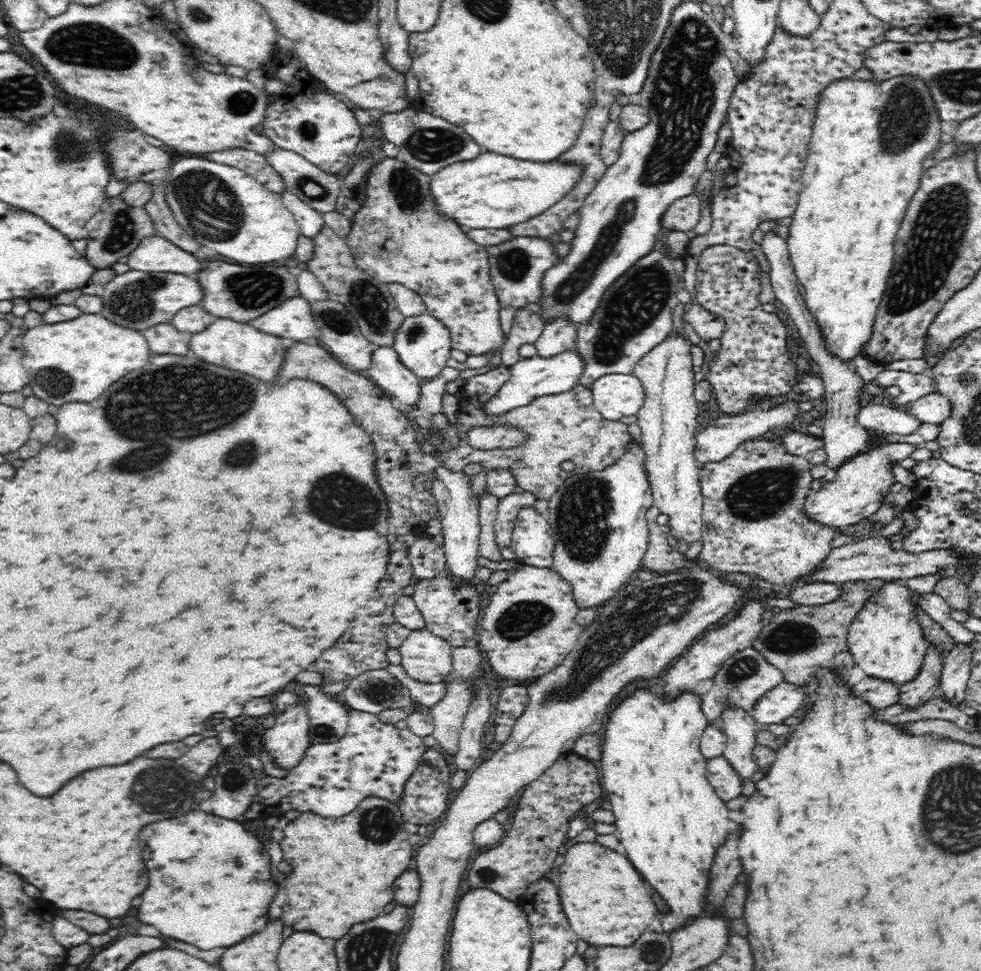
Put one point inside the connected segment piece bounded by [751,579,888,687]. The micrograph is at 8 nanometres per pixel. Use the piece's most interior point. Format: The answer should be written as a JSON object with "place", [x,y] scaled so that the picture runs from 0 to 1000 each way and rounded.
{"place":[812,660]}

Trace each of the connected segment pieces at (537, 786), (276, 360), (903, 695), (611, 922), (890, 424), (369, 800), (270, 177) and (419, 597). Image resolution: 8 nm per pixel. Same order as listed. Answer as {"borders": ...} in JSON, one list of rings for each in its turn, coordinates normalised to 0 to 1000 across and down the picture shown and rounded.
{"borders":[[[[583,773],[573,775],[550,801],[536,808],[526,836],[522,837],[520,855],[515,855],[513,864],[505,873],[483,884],[477,896],[479,917],[502,917],[527,929],[541,908],[555,904],[564,896],[569,873],[579,857],[582,843],[593,831],[613,822],[615,816],[608,786]]],[[[234,327],[220,329],[210,340],[197,344],[193,356],[208,373],[249,383],[259,389],[265,389],[267,393],[281,393],[291,370],[291,360],[294,359],[281,345],[259,339],[254,332],[241,332]]],[[[947,664],[938,692],[934,698],[915,709],[915,723],[922,728],[935,730],[949,719],[958,718],[958,692],[961,676],[954,666]]],[[[608,865],[580,869],[575,890],[570,892],[569,917],[575,939],[581,947],[583,958],[591,968],[603,974],[644,974],[652,962],[661,958],[669,945],[669,931],[644,894],[642,886],[622,873],[612,871]]],[[[901,416],[881,418],[871,429],[881,441],[903,447],[928,448],[939,436],[932,427]]],[[[373,821],[357,838],[345,842],[330,842],[318,835],[307,836],[306,841],[296,846],[288,856],[290,865],[285,871],[290,875],[290,886],[298,890],[298,898],[285,910],[273,941],[302,960],[318,958],[328,966],[346,969],[361,952],[375,950],[391,939],[391,933],[402,925],[402,906],[420,890],[420,869],[411,838],[405,828],[388,822]]],[[[234,153],[207,161],[216,167],[229,169],[248,175],[275,198],[287,200],[293,196],[292,188],[269,160],[251,153]]],[[[449,594],[425,598],[424,609],[419,616],[432,635],[433,646],[462,666],[475,666],[485,662],[489,616],[481,601],[475,598],[463,598],[459,594]]]]}

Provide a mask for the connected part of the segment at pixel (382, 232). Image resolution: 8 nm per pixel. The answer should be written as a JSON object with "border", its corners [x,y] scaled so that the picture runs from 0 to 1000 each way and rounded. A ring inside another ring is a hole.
{"border":[[[391,162],[378,175],[375,183],[374,207],[363,219],[362,229],[353,248],[362,271],[371,280],[397,291],[408,291],[430,306],[434,319],[459,341],[461,359],[476,367],[510,365],[516,344],[510,333],[512,317],[501,285],[496,254],[480,247],[476,238],[453,220],[442,218],[444,210],[438,202],[438,180],[403,163]]]}

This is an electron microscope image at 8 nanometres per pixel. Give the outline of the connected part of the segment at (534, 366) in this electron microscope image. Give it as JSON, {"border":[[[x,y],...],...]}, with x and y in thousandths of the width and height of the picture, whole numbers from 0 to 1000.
{"border":[[[588,359],[579,360],[561,369],[552,369],[548,366],[529,370],[526,375],[520,377],[520,389],[510,399],[509,405],[503,408],[494,416],[494,424],[512,428],[512,424],[518,424],[528,418],[540,416],[546,408],[557,408],[557,406],[569,406],[583,402],[590,395],[592,385],[595,383],[596,373]]]}

